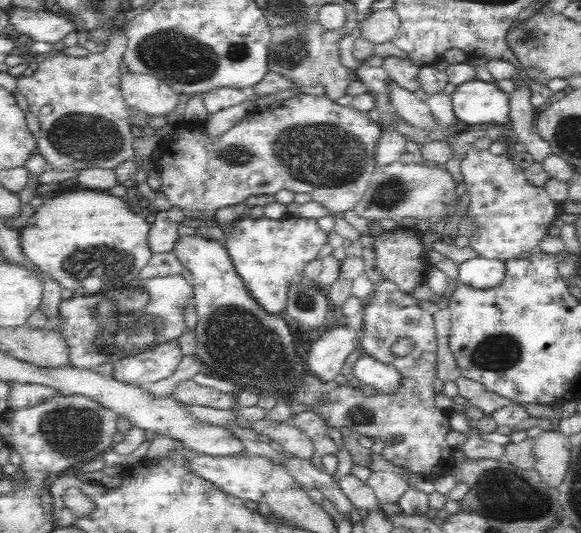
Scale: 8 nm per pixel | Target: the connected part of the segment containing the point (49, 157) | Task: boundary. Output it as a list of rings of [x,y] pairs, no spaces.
[[[123,25],[113,35],[110,42],[100,50],[89,52],[85,57],[67,56],[58,51],[51,57],[39,63],[38,70],[32,76],[17,75],[18,96],[24,101],[30,112],[40,121],[40,131],[37,135],[38,152],[45,158],[48,168],[63,173],[75,169],[101,167],[112,170],[120,163],[135,157],[133,151],[133,123],[129,117],[129,106],[119,90],[119,81],[124,66],[122,55],[127,43],[128,25]]]

